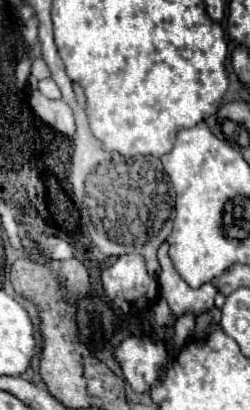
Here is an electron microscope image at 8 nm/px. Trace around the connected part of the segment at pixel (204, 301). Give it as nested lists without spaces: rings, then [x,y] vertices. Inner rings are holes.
[[[166,242],[158,250],[158,262],[162,266],[162,274],[158,276],[158,286],[160,286],[162,296],[168,300],[172,316],[176,316],[176,318],[180,318],[184,314],[200,316],[200,314],[212,310],[216,288],[212,284],[204,284],[198,290],[190,288],[178,276],[178,272],[174,272],[174,264],[168,256],[168,244]]]

